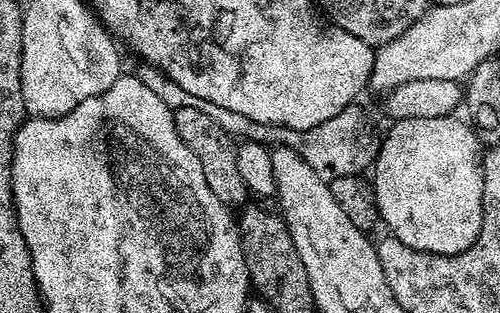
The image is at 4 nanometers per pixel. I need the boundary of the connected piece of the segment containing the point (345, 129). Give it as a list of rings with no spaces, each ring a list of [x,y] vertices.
[[[140,63],[135,75],[138,80],[143,82],[149,90],[161,102],[169,106],[172,110],[184,108],[185,106],[193,106],[195,109],[201,110],[203,114],[213,118],[219,126],[237,140],[255,141],[258,144],[266,144],[268,146],[278,146],[282,148],[293,149],[295,153],[299,153],[305,162],[321,177],[322,181],[331,183],[337,178],[354,175],[355,168],[355,146],[359,132],[363,126],[363,118],[365,116],[360,103],[345,106],[344,110],[333,118],[329,118],[328,122],[323,122],[318,126],[313,126],[309,131],[294,131],[289,127],[273,126],[272,124],[254,122],[251,118],[246,118],[243,114],[233,110],[227,110],[225,107],[214,106],[211,102],[205,102],[204,99],[193,98],[187,91],[181,89],[181,86],[173,82],[171,78],[160,71],[159,68],[151,64]]]

